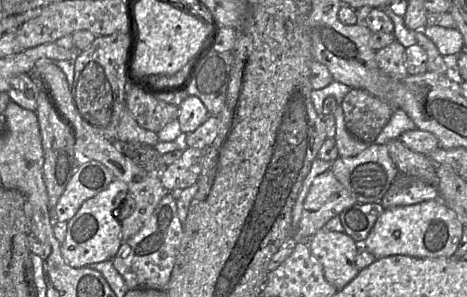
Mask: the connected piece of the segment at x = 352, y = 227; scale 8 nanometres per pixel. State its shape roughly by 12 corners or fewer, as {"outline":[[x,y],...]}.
{"outline":[[358,202],[339,217],[345,233],[364,243],[384,209]]}

